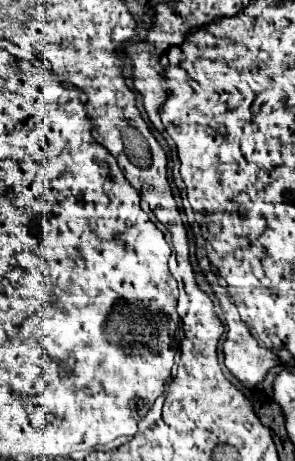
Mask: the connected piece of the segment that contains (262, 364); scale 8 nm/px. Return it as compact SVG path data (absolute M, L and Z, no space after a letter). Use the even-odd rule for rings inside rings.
M242 322L242 326L232 326L232 330L226 332L222 350L224 350L224 358L226 358L226 368L244 386L260 384L264 380L266 372L278 360L270 348L258 344L258 340L252 336L246 322Z

